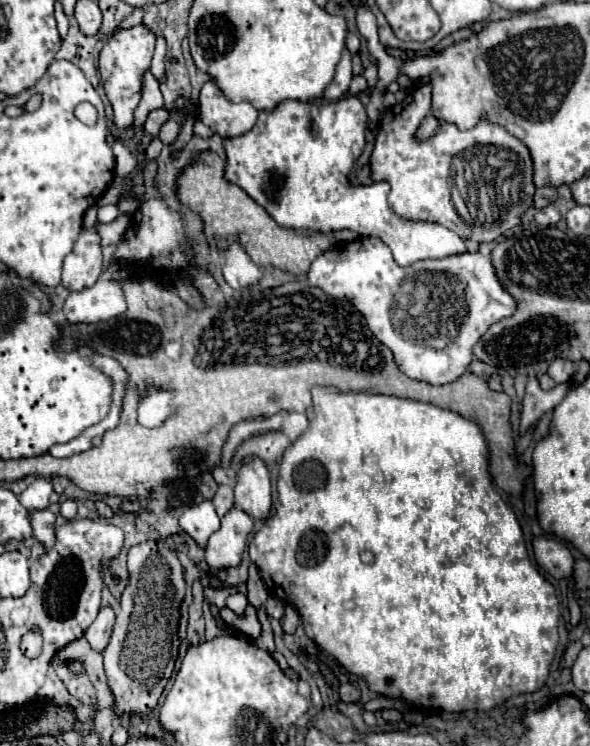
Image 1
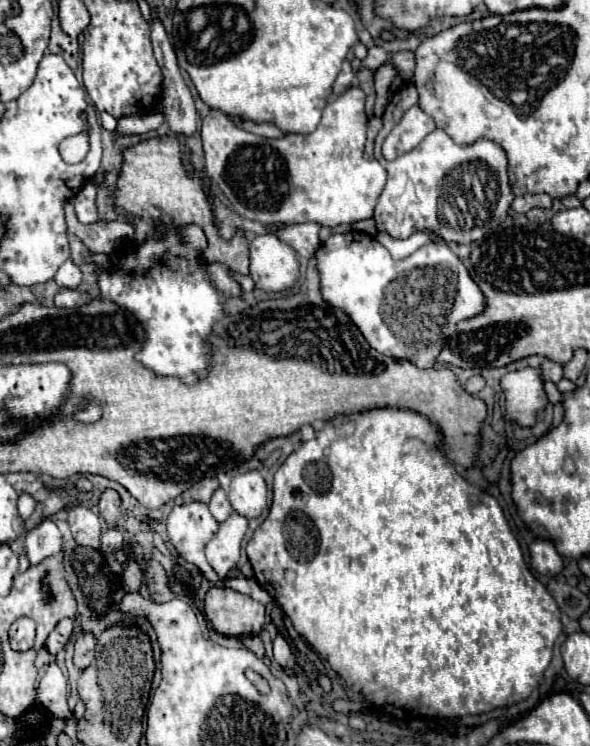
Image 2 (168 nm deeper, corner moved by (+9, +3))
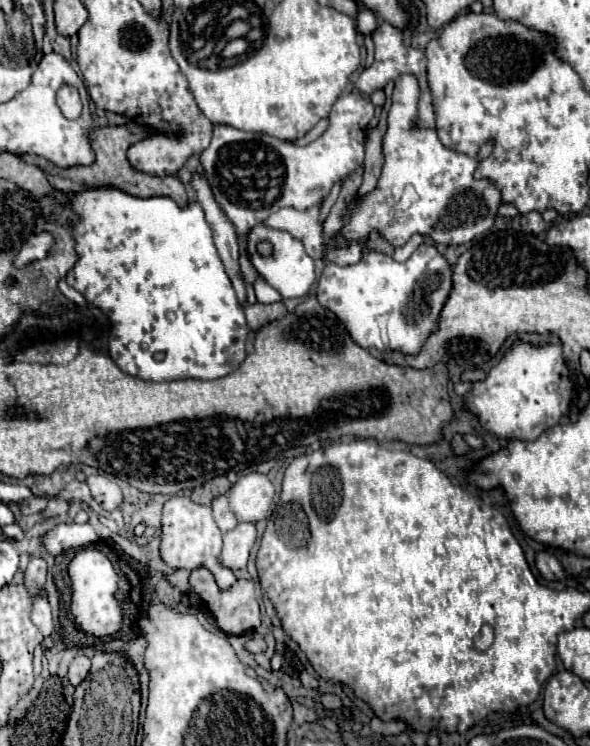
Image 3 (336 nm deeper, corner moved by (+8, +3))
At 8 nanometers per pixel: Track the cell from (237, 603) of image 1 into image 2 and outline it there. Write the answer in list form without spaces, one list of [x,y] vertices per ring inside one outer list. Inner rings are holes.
[[[232,513],[226,521],[220,523],[220,529],[214,539],[208,541],[206,559],[220,578],[225,578],[240,559],[240,545],[246,535],[246,529],[248,519],[238,513]]]

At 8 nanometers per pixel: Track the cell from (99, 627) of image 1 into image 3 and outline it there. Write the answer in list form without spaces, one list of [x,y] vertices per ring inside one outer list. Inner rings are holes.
[[[77,655],[77,657],[73,659],[73,663],[69,665],[69,677],[67,677],[69,683],[71,683],[73,687],[77,687],[77,685],[87,677],[89,667],[91,667],[91,659],[85,657],[85,655]]]

